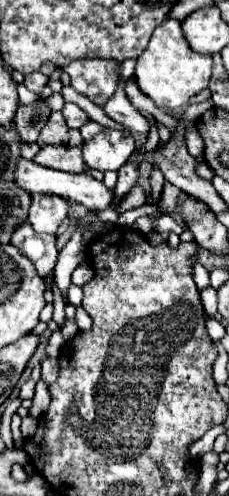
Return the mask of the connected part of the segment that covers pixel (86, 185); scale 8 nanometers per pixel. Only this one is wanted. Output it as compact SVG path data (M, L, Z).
M20 160L18 166L16 166L16 182L28 190L30 194L36 194L36 192L50 192L50 194L60 194L62 198L68 198L68 200L74 200L74 202L80 202L84 206L88 206L88 210L92 212L100 212L100 210L106 210L112 206L114 202L114 190L106 188L104 182L100 180L94 180L90 174L82 172L82 174L72 174L72 172L60 172L60 170L52 170L52 168L44 168L44 166L38 166L36 162L30 162L30 160Z

